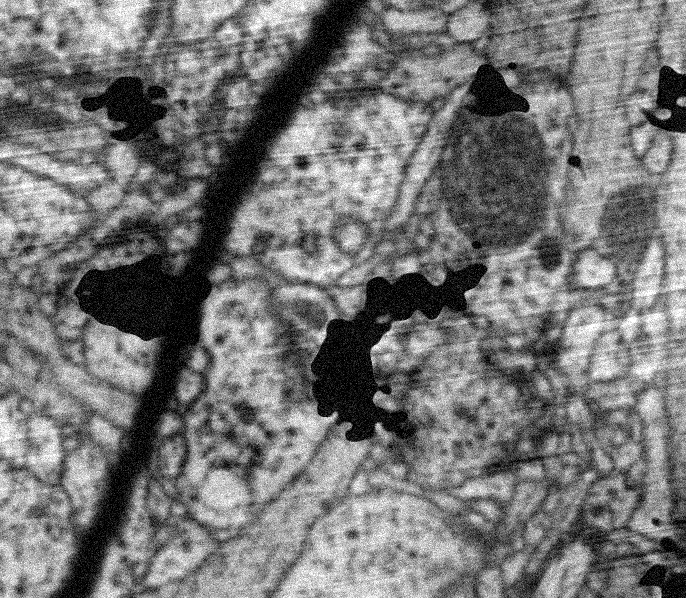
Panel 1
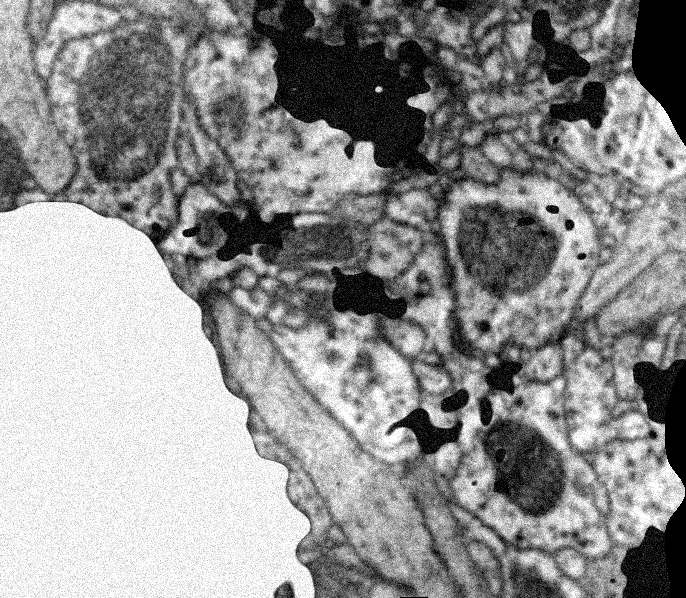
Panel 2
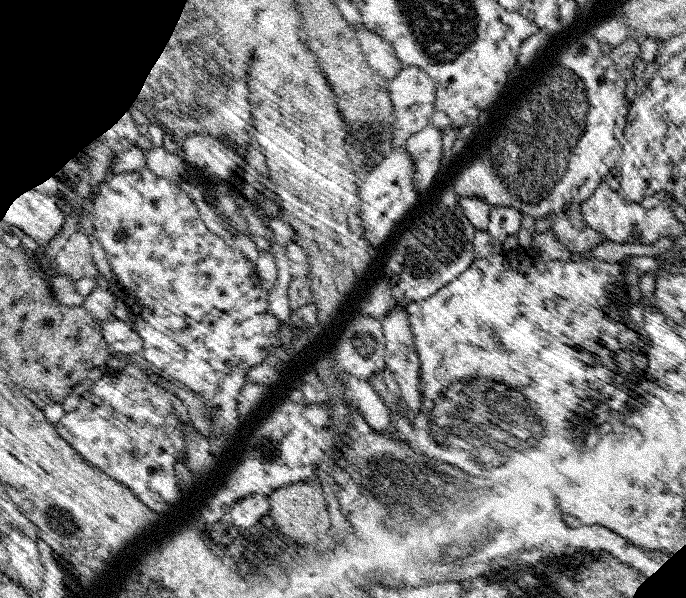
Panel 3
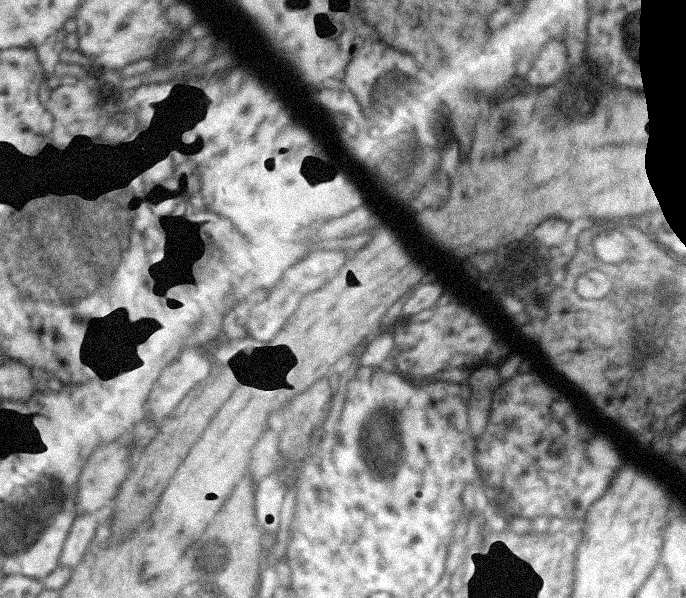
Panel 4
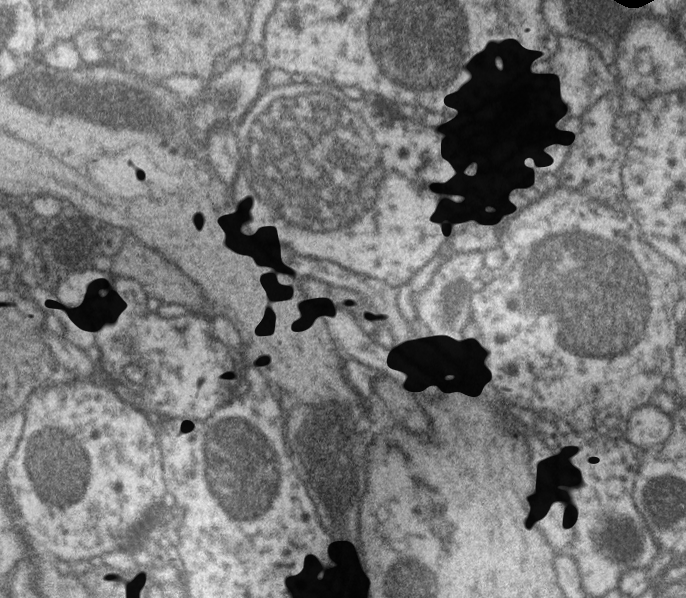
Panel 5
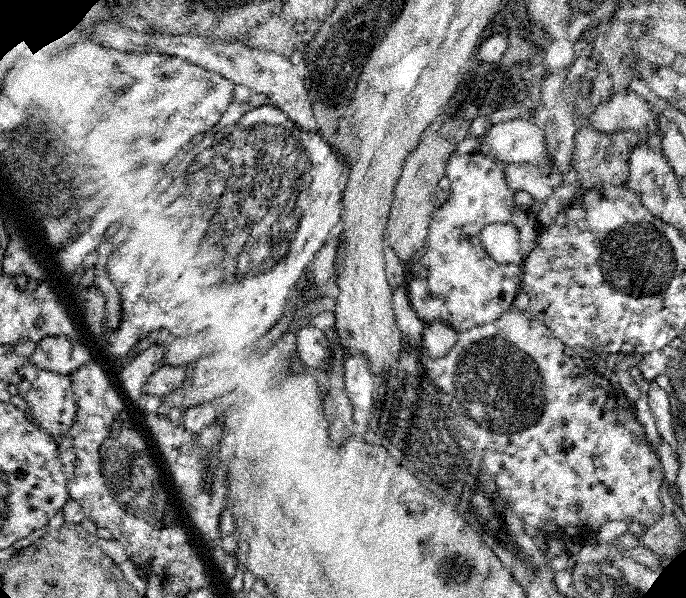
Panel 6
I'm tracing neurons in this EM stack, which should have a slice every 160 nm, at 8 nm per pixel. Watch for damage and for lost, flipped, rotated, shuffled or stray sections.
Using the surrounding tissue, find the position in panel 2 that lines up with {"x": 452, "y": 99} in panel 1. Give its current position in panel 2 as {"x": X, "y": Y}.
{"x": 166, "y": 43}

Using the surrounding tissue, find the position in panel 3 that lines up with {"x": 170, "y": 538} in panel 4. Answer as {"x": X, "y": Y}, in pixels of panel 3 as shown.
{"x": 289, "y": 105}

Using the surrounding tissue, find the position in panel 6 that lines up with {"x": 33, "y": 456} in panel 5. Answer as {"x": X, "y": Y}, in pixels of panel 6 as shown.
{"x": 654, "y": 244}

